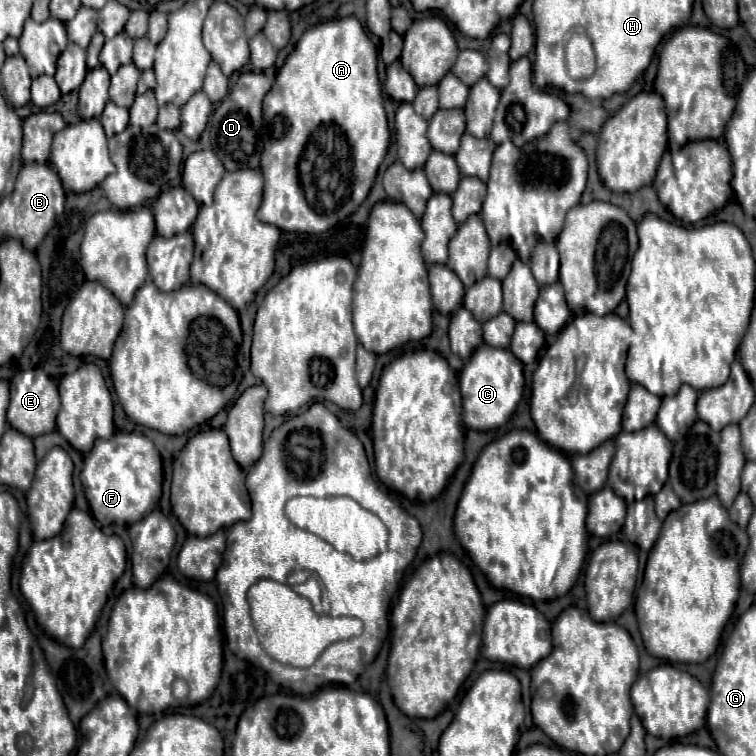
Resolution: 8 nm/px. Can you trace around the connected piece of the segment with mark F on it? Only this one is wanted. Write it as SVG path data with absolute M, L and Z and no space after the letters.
M116 432L112 438L96 442L94 450L86 454L80 480L96 520L134 524L156 506L162 494L162 460L146 436Z

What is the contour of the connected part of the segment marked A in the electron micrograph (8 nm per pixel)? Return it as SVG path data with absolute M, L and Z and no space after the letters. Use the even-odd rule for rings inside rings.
M354 16L316 24L302 34L294 52L286 58L284 66L278 70L278 76L276 76L276 82L274 82L270 94L266 94L266 98L264 98L264 122L268 128L268 140L264 144L262 162L260 162L260 170L264 174L264 200L258 210L258 218L262 222L274 224L286 232L312 232L312 234L326 232L332 226L336 226L338 222L342 222L344 218L348 218L366 200L366 196L372 188L372 182L376 178L378 166L384 160L388 144L390 144L390 130L388 130L388 120L386 120L386 112L382 106L382 88L380 88L378 72L376 72L376 62L378 62L378 52L376 52L372 40L366 36L358 18L354 18Z

